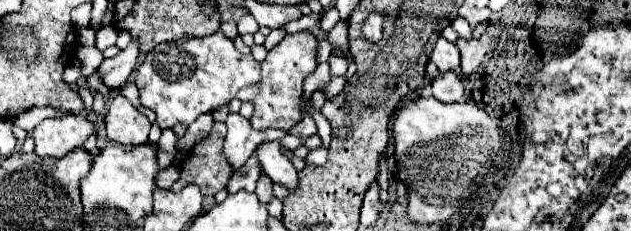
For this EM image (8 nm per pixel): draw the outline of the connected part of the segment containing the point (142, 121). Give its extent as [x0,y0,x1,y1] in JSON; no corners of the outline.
[104,95,150,147]

